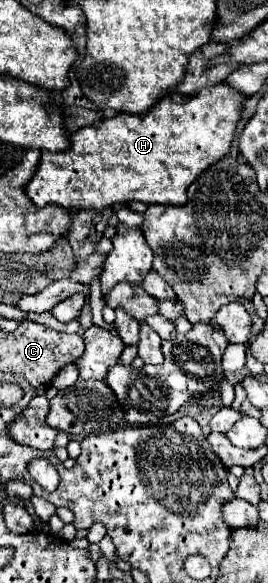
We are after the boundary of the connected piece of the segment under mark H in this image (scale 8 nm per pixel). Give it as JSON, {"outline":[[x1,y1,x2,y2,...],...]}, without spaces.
{"outline":[[217,84,209,90,201,90,201,94,197,94,197,98,173,98,173,94,161,98,157,102,157,106,153,106,153,110,145,112,145,114,125,114,119,112,113,118,105,118,105,122,95,122,93,126,85,126,77,132,73,132,69,136,69,148,63,152,41,152,41,160,39,166,33,174,33,178,25,184,25,194,29,196,29,200,37,206,43,208,45,204,57,204,61,208,67,210,103,210,103,208,111,208,115,204,123,204,123,202,145,202,145,204,167,204,167,206,183,206,187,202,187,188,193,182,193,178,197,178,197,174,201,174,201,170,205,170,209,164,217,162,223,158,223,154,229,152,231,142,233,142,233,134,235,134,235,126,241,118,241,106,243,106,245,98,237,98,237,94,233,94,233,90,225,90,225,86]]}

